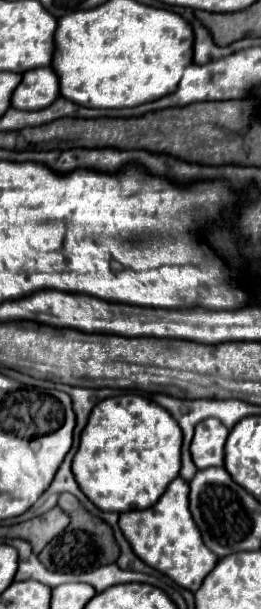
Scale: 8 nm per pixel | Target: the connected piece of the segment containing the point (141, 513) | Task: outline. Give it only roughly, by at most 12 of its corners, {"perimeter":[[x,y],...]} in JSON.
{"perimeter":[[176,478],[154,506],[120,514],[134,554],[196,592],[218,562]]}

